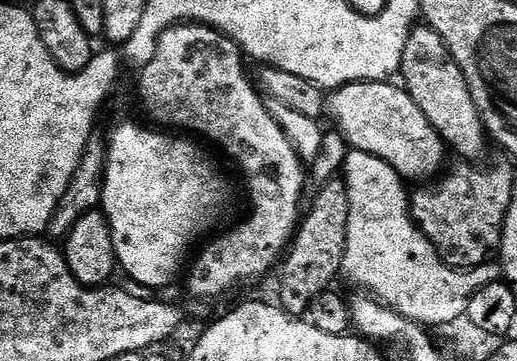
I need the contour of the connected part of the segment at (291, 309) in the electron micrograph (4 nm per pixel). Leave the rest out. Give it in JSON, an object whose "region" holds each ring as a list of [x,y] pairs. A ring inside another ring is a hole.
{"region":[[[336,179],[318,186],[316,193],[319,194],[312,201],[310,198],[306,206],[305,216],[300,220],[294,242],[281,265],[283,274],[279,277],[277,301],[292,317],[302,318],[309,303],[313,303],[317,295],[332,288],[331,280],[335,276],[338,278],[343,268],[343,248],[349,227],[347,183]]]}

